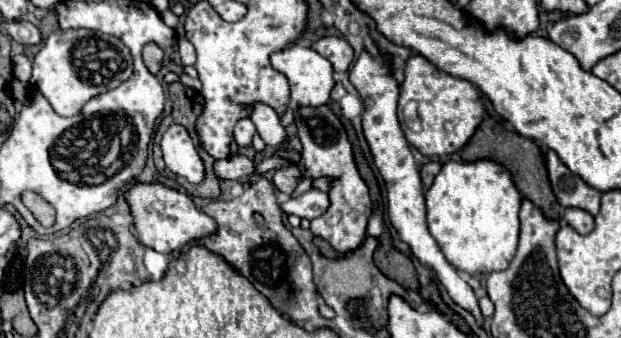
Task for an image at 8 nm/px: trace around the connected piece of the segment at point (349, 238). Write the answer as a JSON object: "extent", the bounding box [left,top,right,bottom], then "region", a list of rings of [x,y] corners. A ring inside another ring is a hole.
{"extent":[295,104,371,252],"region":[[[325,104],[325,106],[315,106],[315,108],[305,108],[299,106],[295,110],[295,126],[297,126],[297,136],[303,144],[301,150],[301,170],[303,176],[317,178],[317,176],[333,176],[337,178],[337,184],[329,188],[329,200],[331,206],[325,212],[325,216],[313,218],[311,220],[311,232],[323,240],[327,240],[335,250],[339,252],[351,252],[361,246],[365,240],[365,230],[367,230],[367,220],[371,216],[371,196],[369,188],[359,176],[359,170],[353,160],[353,150],[347,140],[347,132],[335,112]]]}

